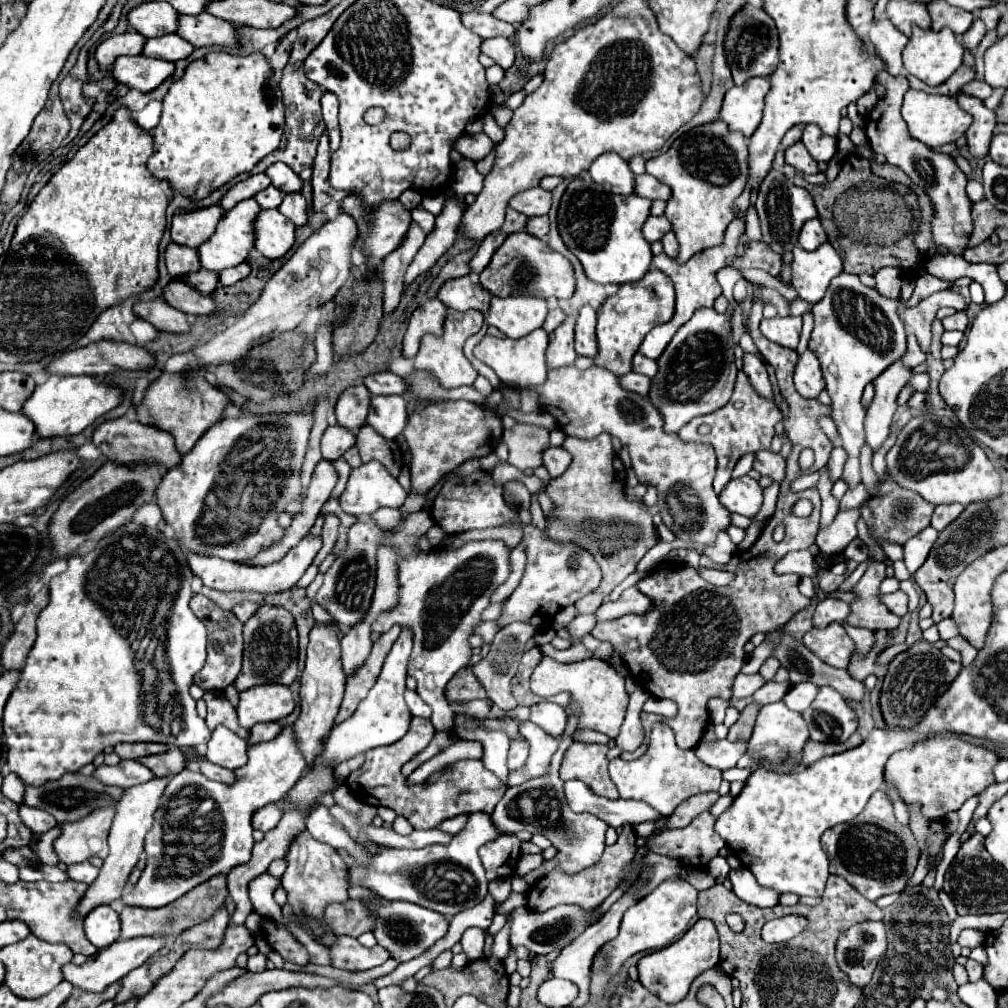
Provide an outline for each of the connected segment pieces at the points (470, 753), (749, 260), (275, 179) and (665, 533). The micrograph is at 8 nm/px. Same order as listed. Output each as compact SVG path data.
M456 740L452 746L448 746L446 750L442 750L438 756L434 756L432 760L428 760L426 764L422 764L414 774L410 774L408 782L410 784L420 784L426 782L426 778L430 774L434 774L436 770L456 762L456 760L464 760L464 758L482 758L484 748L480 742L468 742L468 740Z
M752 242L752 244L746 244L746 252L742 258L732 260L732 266L760 268L776 278L782 268L782 258L776 252L772 252L768 246L764 246L764 242Z
M278 162L278 164L272 164L266 174L272 178L272 184L282 190L284 194L288 192L300 192L302 190L302 180L298 174L294 174L286 164Z
M654 512L654 518L656 518L656 520L654 520L654 526L656 526L656 530L658 530L660 540L662 540L662 542L672 542L672 540L674 540L674 534L670 532L670 528L664 526L664 522L660 520L660 514L658 514L658 512Z

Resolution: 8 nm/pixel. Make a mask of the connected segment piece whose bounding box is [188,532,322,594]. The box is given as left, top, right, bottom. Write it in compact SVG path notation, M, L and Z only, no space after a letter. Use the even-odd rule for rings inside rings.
M306 534L302 538L302 542L298 546L294 546L280 562L268 564L268 566L246 566L246 564L236 564L236 562L228 562L222 558L208 558L208 556L198 556L198 554L190 554L190 568L196 576L202 578L202 582L210 588L216 590L224 590L224 592L232 592L232 590L254 590L254 592L280 592L280 590L288 590L292 586L298 584L298 580L302 578L302 574L308 570L308 566L312 564L314 556L318 554L318 550L322 548L322 536L314 536L314 534Z

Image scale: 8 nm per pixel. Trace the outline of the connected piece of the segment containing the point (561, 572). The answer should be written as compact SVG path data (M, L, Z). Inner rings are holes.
M522 526L522 532L522 544L526 548L526 570L518 588L506 600L502 616L496 620L496 624L498 628L504 628L512 622L530 622L532 626L540 626L542 630L552 624L554 614L560 608L566 608L586 594L594 592L600 586L602 574L590 552L586 552L584 548L576 544L562 546L548 536L544 538L534 526Z

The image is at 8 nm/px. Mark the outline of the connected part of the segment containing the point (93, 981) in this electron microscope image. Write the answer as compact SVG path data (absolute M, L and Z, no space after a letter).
M140 936L140 938L132 938L132 940L114 942L106 950L96 952L96 956L90 956L82 966L64 964L62 966L64 980L68 980L74 988L80 988L86 992L102 992L102 990L106 990L106 986L120 982L120 978L124 978L130 970L142 966L152 954L156 954L166 944L168 944L168 938L162 938L162 936L144 936L144 938Z

